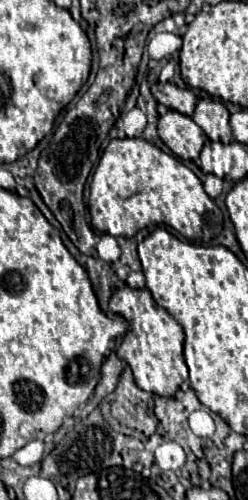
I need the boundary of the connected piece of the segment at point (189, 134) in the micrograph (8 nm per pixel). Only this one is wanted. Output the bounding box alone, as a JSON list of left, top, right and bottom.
[158,111,208,161]

